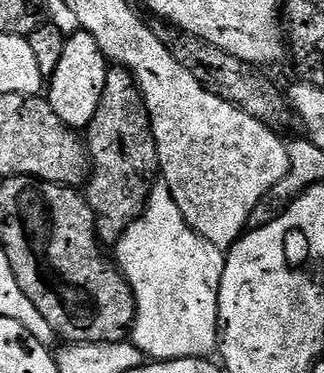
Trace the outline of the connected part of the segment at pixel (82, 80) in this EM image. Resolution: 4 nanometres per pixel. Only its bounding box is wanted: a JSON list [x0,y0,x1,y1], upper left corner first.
[46,29,109,129]

